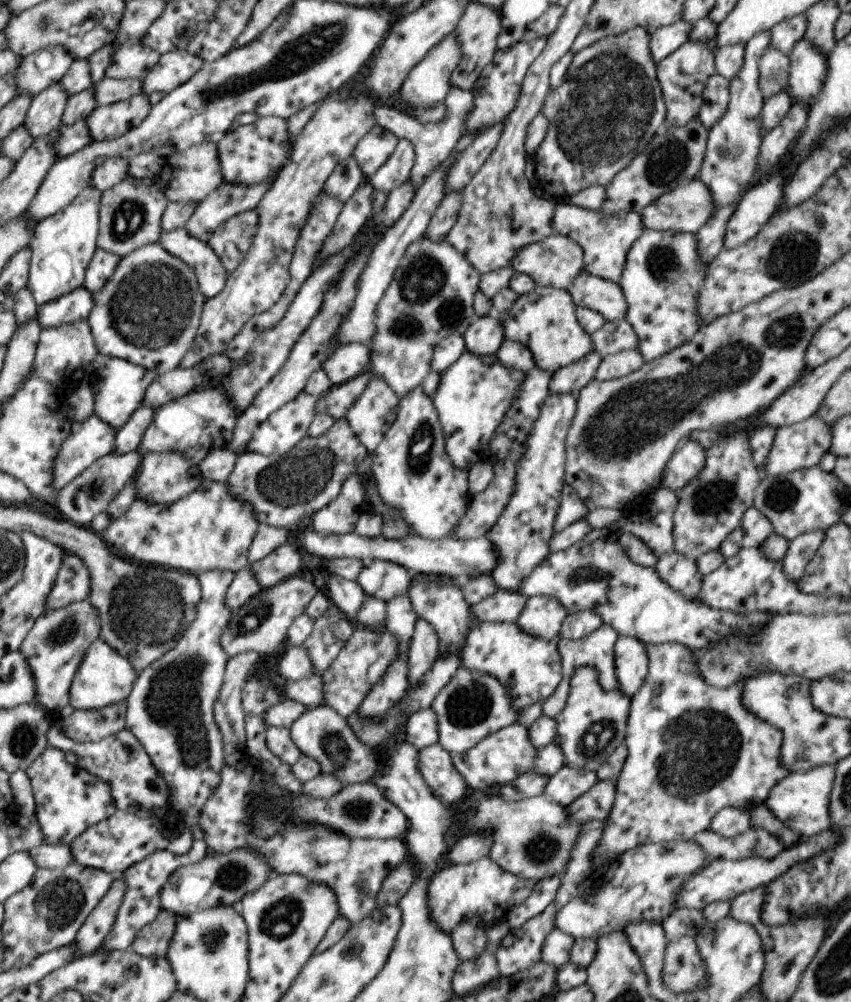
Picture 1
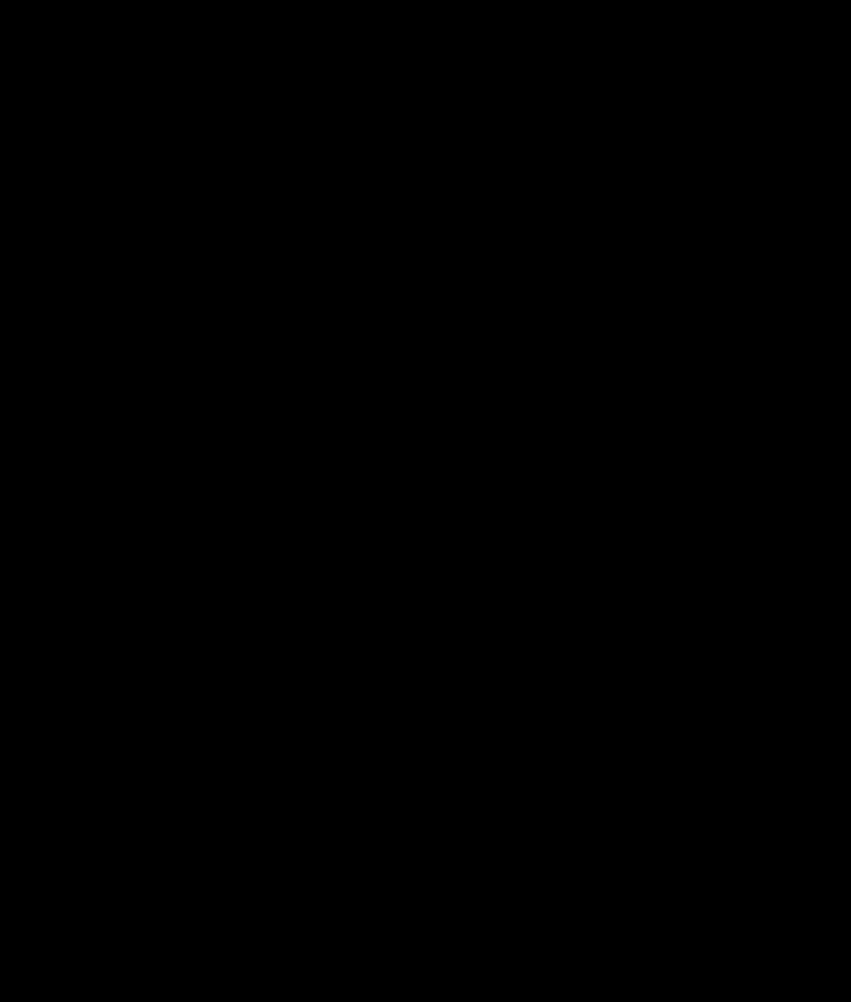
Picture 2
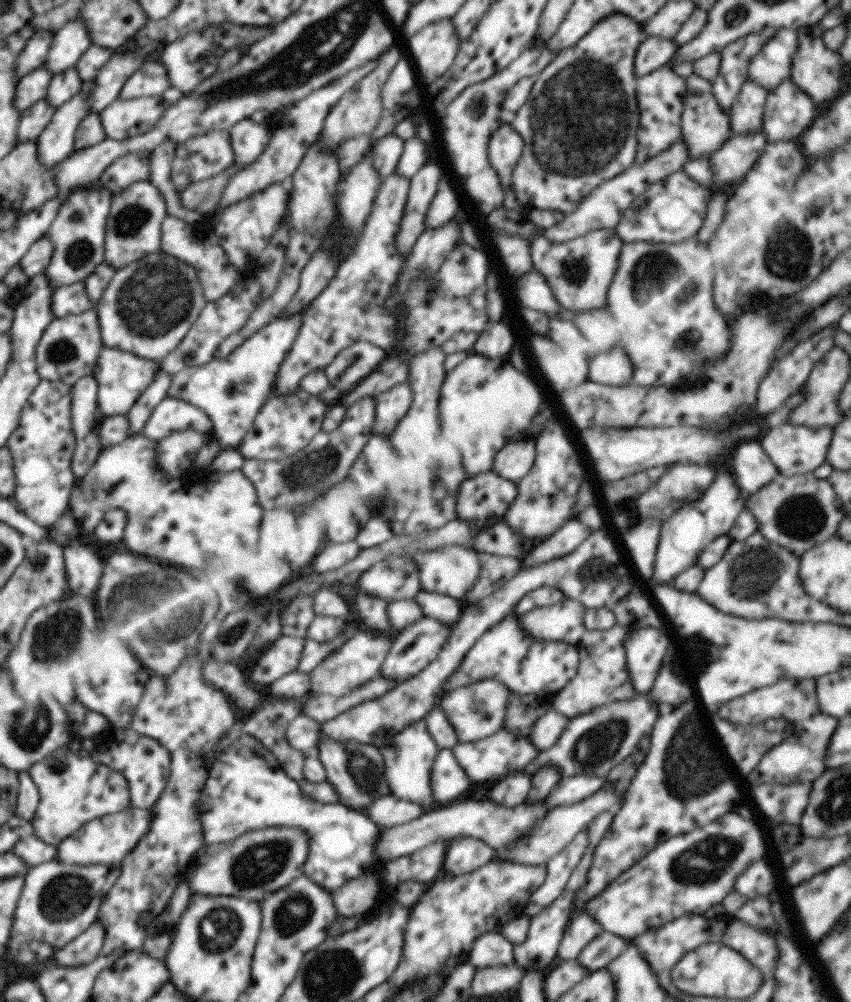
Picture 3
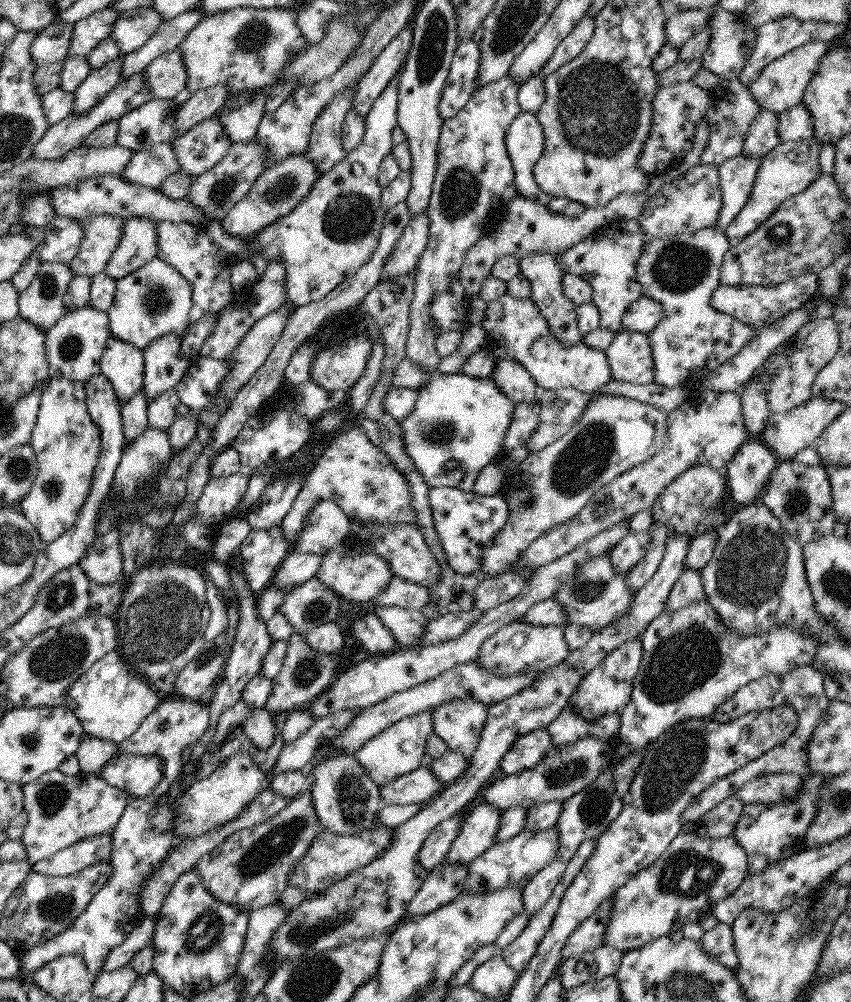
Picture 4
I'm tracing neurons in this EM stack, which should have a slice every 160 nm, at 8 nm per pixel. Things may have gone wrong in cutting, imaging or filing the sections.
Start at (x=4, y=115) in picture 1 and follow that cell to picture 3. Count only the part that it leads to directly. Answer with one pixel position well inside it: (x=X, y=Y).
(x=34, y=87)

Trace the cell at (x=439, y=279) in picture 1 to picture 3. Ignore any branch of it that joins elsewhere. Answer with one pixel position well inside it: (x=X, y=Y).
(x=452, y=300)

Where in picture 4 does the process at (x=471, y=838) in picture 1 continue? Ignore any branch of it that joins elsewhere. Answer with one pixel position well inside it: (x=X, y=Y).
(x=443, y=886)

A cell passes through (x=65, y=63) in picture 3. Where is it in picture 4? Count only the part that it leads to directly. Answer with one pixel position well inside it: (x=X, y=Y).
(x=89, y=34)

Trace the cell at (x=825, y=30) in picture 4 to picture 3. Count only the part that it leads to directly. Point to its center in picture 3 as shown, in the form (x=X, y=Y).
(x=736, y=59)

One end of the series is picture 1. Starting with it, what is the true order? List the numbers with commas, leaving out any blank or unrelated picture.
1, 3, 4

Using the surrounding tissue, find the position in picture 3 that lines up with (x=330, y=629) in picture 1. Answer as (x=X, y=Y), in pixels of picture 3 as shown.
(x=344, y=622)

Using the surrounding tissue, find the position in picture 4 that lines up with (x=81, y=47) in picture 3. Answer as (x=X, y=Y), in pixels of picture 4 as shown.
(x=82, y=56)

